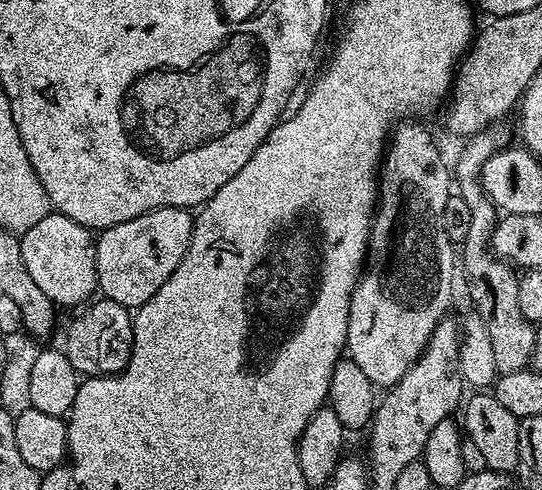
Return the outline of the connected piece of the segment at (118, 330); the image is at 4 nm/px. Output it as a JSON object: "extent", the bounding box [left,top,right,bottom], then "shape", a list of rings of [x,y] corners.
{"extent":[65,297,133,378],"shape":[[[100,297],[98,301],[92,301],[86,309],[79,312],[84,314],[79,314],[72,320],[71,327],[67,330],[67,346],[65,345],[69,364],[73,364],[80,376],[92,378],[123,373],[129,364],[133,348],[132,311],[108,298]]]}

